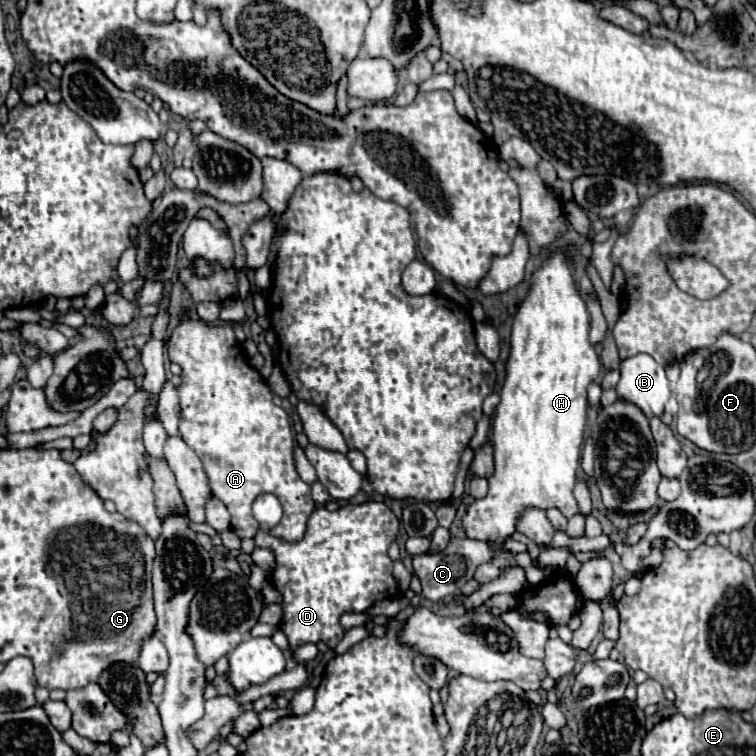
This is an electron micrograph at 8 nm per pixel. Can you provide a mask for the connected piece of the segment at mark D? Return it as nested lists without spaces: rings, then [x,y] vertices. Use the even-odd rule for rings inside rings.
[[[259,495],[252,504],[252,514],[259,523],[255,544],[275,550],[277,566],[271,574],[271,582],[283,594],[285,616],[281,630],[291,650],[307,642],[325,642],[329,648],[335,648],[343,638],[343,630],[339,630],[339,616],[343,612],[363,612],[377,600],[397,594],[393,562],[387,556],[387,548],[397,536],[399,520],[387,504],[347,504],[335,512],[317,508],[299,542],[287,542],[269,534],[283,517],[283,508],[275,495]]]

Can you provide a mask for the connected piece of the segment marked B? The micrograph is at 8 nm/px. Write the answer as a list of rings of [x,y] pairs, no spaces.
[[[637,354],[621,360],[619,372],[619,398],[635,404],[647,418],[661,416],[665,402],[671,396],[665,368],[659,366],[649,354]]]

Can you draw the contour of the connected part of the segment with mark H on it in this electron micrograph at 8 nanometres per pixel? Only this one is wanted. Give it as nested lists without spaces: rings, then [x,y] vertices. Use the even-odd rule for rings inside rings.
[[[555,252],[533,274],[531,290],[515,316],[511,330],[511,354],[507,360],[507,378],[501,388],[501,402],[495,408],[493,416],[495,472],[489,478],[487,496],[475,500],[463,516],[463,530],[467,538],[499,546],[491,550],[491,560],[477,568],[477,582],[491,582],[499,578],[505,568],[519,566],[515,554],[505,548],[505,542],[511,540],[513,534],[517,534],[517,524],[525,510],[557,508],[571,518],[579,512],[573,488],[579,472],[583,432],[587,424],[587,386],[593,378],[597,378],[599,368],[599,358],[589,342],[589,314],[585,300],[575,290],[571,270],[565,262],[563,252]]]

